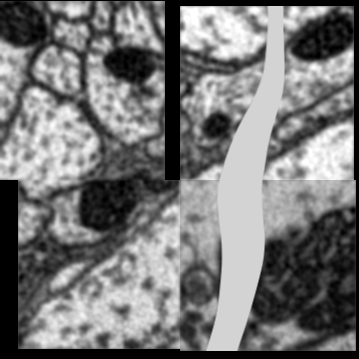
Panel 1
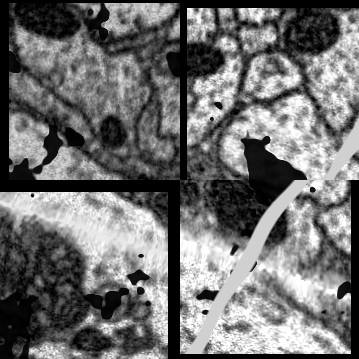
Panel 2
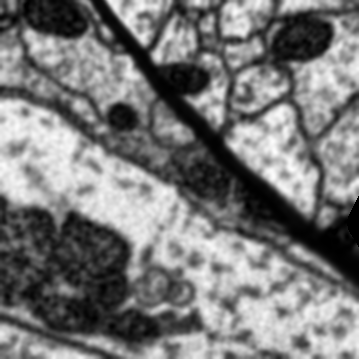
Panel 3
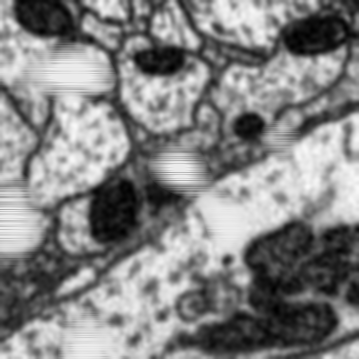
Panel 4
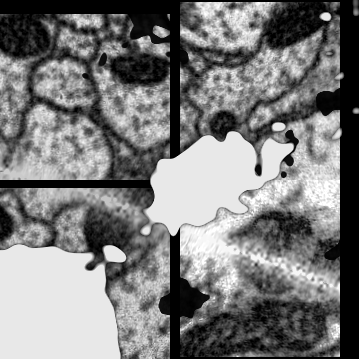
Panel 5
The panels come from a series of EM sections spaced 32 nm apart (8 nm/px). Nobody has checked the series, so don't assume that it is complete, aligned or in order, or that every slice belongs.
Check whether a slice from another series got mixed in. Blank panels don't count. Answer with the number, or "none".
none

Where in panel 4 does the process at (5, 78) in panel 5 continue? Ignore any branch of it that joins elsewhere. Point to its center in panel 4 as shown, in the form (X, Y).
(16, 36)

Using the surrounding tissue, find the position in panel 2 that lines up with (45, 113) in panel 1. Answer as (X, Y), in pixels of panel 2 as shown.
(287, 119)

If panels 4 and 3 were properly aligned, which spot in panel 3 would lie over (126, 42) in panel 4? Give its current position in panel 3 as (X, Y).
(220, 60)

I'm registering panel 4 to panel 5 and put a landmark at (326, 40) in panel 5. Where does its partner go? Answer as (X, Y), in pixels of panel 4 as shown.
(349, 56)

